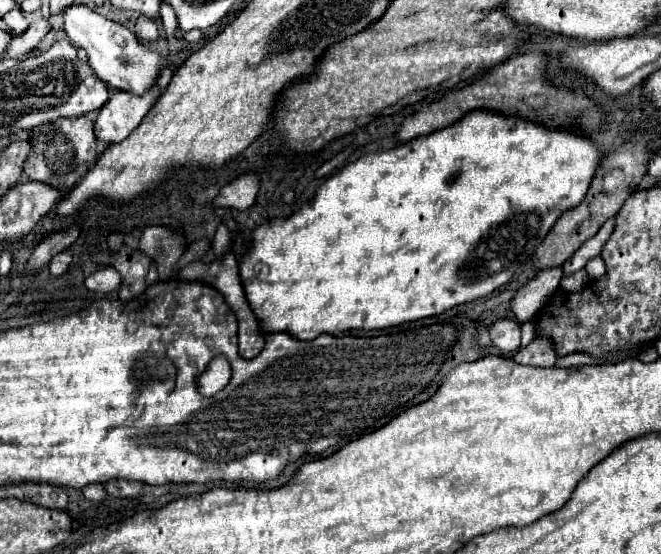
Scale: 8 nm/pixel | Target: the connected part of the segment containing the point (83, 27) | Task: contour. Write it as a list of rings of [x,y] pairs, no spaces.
[[[72,4],[64,10],[64,30],[72,44],[78,48],[84,48],[88,52],[88,62],[96,76],[104,80],[108,86],[130,92],[130,94],[144,94],[148,88],[152,88],[162,72],[164,60],[160,54],[148,46],[144,46],[134,32],[130,32],[126,26],[112,22],[98,12],[90,10],[84,4]]]

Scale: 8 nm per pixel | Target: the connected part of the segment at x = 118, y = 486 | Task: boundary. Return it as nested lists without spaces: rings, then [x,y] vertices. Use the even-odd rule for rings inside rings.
[[[114,480],[114,482],[108,482],[104,484],[104,490],[106,494],[110,496],[138,496],[142,492],[142,484],[140,482],[126,482],[126,480]]]

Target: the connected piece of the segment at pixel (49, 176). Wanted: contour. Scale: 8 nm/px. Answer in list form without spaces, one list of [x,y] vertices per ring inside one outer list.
[[[88,116],[76,118],[58,118],[54,122],[36,126],[28,130],[32,134],[28,140],[32,142],[32,152],[28,154],[22,170],[30,180],[46,182],[60,190],[70,190],[82,176],[90,170],[96,162],[96,136],[94,136],[94,122]]]

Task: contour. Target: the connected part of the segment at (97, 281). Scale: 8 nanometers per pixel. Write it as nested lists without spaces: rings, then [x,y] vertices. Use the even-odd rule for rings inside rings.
[[[102,268],[86,278],[86,288],[94,292],[102,292],[102,294],[118,292],[120,286],[122,286],[122,276],[114,268]]]

